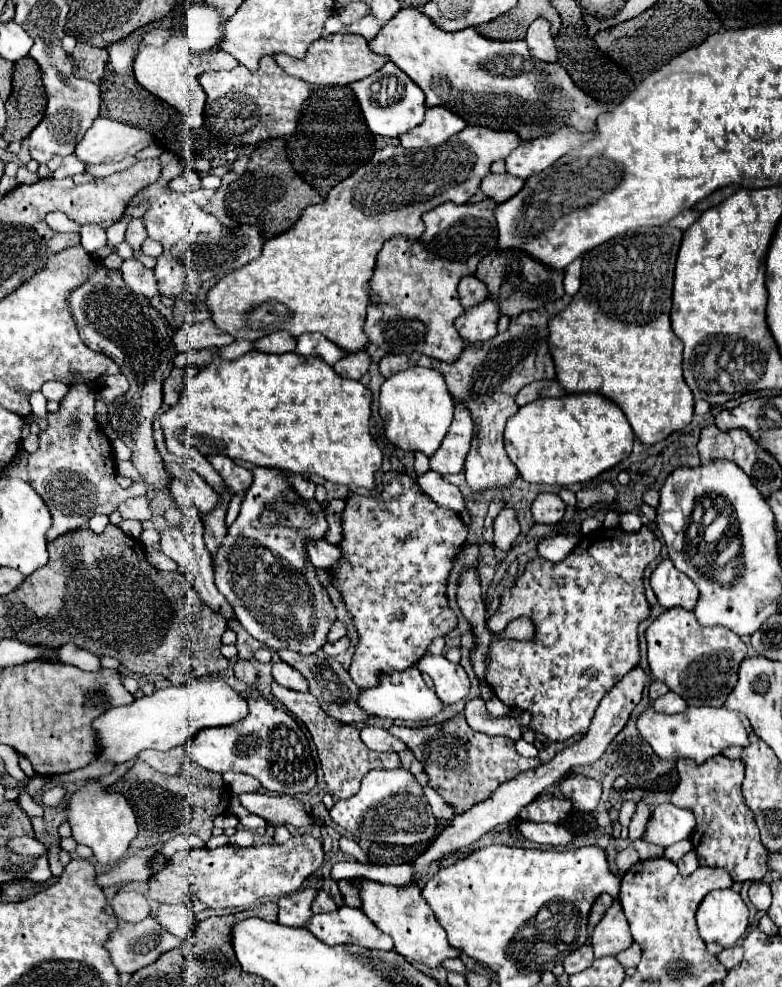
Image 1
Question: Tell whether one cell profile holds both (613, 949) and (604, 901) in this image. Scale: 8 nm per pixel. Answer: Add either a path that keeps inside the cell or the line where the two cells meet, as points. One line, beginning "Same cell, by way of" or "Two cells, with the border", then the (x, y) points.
Two cells, with the border (590, 931), (595, 929), (600, 919), (605, 915), (605, 912), (615, 903)

